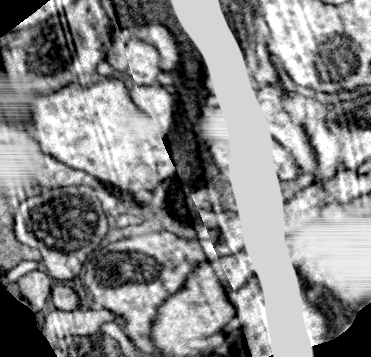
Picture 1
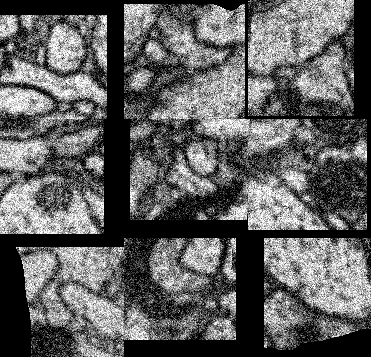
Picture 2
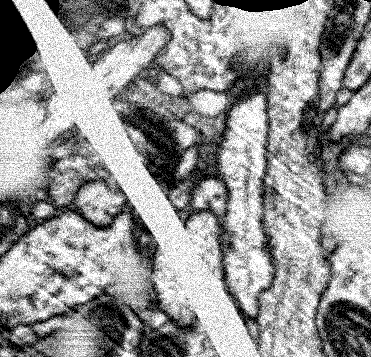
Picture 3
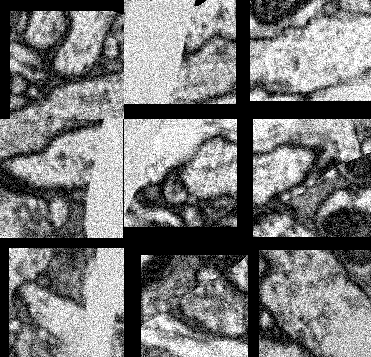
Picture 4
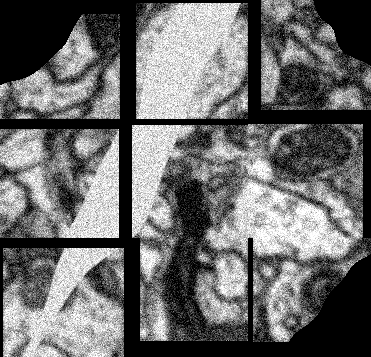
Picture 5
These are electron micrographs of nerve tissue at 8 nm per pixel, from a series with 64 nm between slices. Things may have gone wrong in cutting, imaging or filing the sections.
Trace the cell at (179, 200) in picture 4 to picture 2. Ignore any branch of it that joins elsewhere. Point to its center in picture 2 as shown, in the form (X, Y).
(202, 153)

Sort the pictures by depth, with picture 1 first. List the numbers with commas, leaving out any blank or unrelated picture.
1, 5, 2, 3, 4

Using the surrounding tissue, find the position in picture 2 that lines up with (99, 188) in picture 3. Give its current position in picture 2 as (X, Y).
(192, 253)

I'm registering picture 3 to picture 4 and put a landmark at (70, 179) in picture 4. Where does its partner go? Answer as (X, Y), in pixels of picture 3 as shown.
(230, 126)

